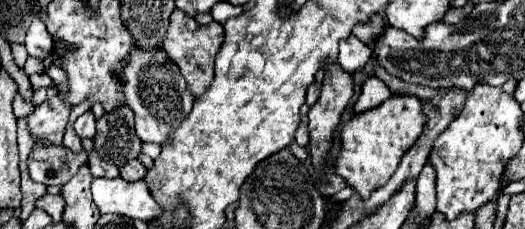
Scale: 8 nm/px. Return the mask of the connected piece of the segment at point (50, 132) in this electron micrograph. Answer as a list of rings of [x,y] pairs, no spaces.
[[[44,100],[34,114],[28,118],[30,136],[34,142],[50,140],[52,144],[62,144],[62,136],[68,124],[70,108],[66,108],[60,100]]]

